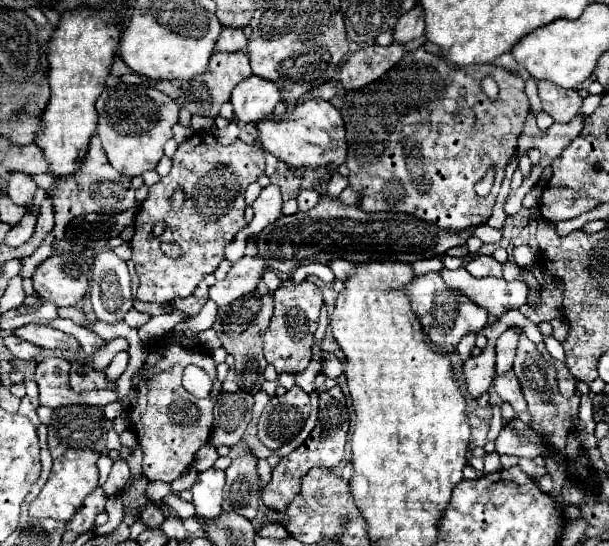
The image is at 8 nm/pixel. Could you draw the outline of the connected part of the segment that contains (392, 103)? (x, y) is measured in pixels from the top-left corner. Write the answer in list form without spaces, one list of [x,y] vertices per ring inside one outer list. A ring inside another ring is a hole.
[[[417,48],[415,52],[407,52],[403,56],[403,60],[399,64],[395,64],[389,72],[385,72],[385,76],[381,76],[379,80],[375,80],[373,84],[369,86],[363,86],[359,90],[349,90],[343,98],[343,106],[341,106],[341,116],[345,120],[345,128],[347,128],[347,146],[349,146],[349,152],[347,152],[347,168],[351,170],[349,174],[349,182],[351,182],[351,188],[355,192],[361,192],[363,194],[363,200],[359,202],[359,206],[365,210],[365,212],[405,212],[409,216],[415,216],[415,218],[421,218],[421,220],[427,220],[427,222],[433,222],[437,224],[439,228],[447,228],[447,230],[463,230],[463,228],[469,228],[469,226],[477,226],[481,222],[487,222],[489,216],[491,216],[491,210],[495,206],[495,198],[499,194],[499,188],[501,188],[501,180],[503,180],[503,174],[505,174],[505,166],[509,162],[509,158],[515,154],[515,148],[517,148],[517,138],[523,130],[523,122],[527,118],[527,112],[529,112],[529,100],[527,100],[527,94],[525,94],[525,82],[521,76],[515,76],[511,72],[507,72],[505,68],[497,68],[493,64],[471,64],[469,68],[453,68],[451,64],[445,64],[445,60],[441,60],[439,56],[423,50],[423,48]],[[485,76],[491,76],[495,78],[497,86],[499,86],[499,96],[495,100],[487,98],[481,90],[481,84],[479,80],[483,80]],[[489,168],[495,168],[495,184],[493,184],[493,190],[489,196],[485,198],[479,198],[473,190],[475,182],[479,182]]]

